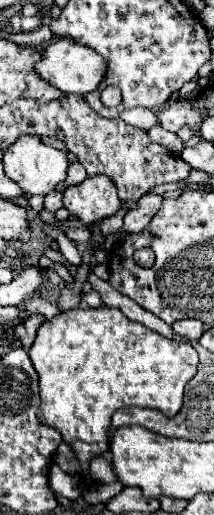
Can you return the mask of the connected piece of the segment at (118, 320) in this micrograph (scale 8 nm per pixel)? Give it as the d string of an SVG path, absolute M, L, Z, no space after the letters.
M108 306L74 308L42 322L30 360L40 376L40 420L56 428L76 452L86 484L92 484L86 474L90 460L108 450L112 414L124 406L140 406L176 416L184 386L198 372L198 352L190 342L164 338Z

